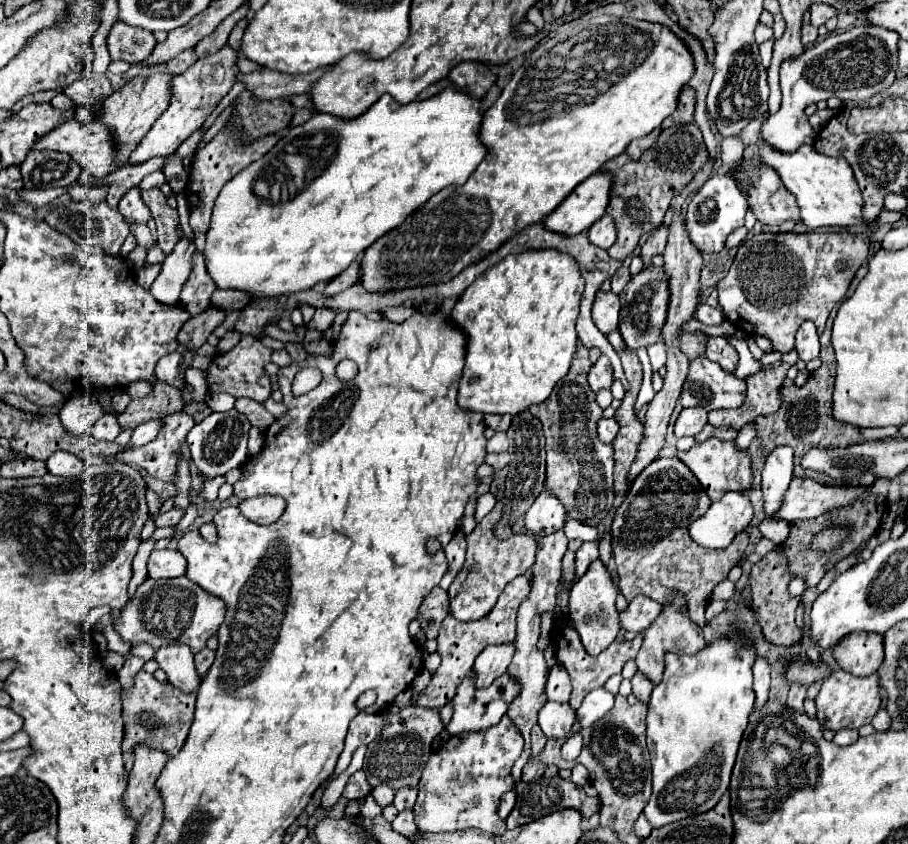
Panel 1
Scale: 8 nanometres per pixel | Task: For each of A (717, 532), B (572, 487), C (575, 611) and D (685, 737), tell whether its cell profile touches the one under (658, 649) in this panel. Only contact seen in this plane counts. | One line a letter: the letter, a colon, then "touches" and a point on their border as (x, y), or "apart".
A: apart
B: apart
C: apart
D: touches (676, 652)

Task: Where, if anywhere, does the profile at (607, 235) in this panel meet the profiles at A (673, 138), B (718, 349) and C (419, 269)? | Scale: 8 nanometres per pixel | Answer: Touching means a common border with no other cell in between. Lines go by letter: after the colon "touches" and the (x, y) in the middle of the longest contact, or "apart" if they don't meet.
A: touches (615, 230)
B: apart
C: touches (596, 221)

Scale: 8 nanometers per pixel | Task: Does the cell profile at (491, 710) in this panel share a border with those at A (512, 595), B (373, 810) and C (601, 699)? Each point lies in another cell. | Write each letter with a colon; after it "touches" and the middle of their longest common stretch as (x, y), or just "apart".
A: touches (457, 687)
B: apart
C: apart

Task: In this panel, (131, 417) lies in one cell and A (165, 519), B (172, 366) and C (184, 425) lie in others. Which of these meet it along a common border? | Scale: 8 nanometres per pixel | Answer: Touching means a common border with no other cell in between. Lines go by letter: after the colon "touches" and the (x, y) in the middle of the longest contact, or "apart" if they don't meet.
A: apart
B: touches (169, 383)
C: touches (170, 412)

